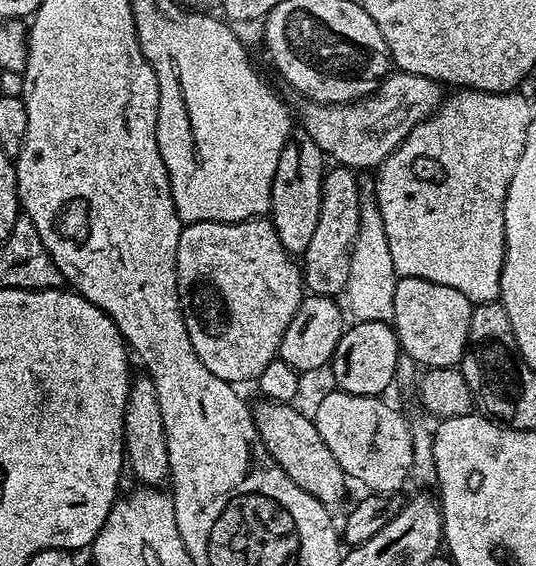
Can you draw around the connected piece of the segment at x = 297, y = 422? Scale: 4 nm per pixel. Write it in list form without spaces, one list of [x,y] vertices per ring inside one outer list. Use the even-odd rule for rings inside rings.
[[[260,399],[259,405],[254,405],[253,415],[257,434],[261,434],[261,442],[269,450],[271,457],[309,494],[313,494],[320,502],[328,506],[334,506],[343,494],[343,490],[349,485],[349,477],[341,470],[337,458],[329,451],[329,446],[317,434],[317,426],[310,415],[298,412],[291,402],[282,400]]]

